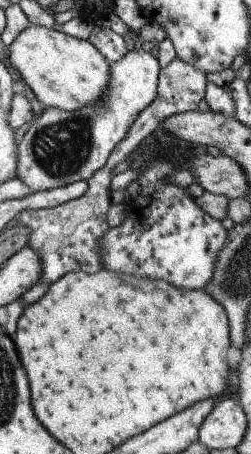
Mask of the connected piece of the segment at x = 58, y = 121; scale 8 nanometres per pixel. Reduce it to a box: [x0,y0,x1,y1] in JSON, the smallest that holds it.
[16,43,161,193]

